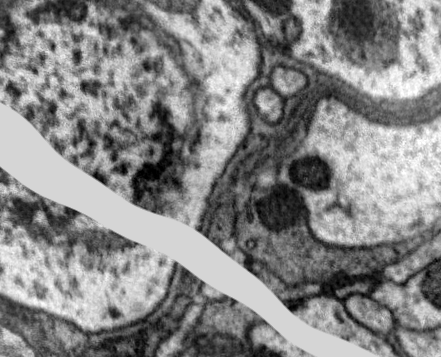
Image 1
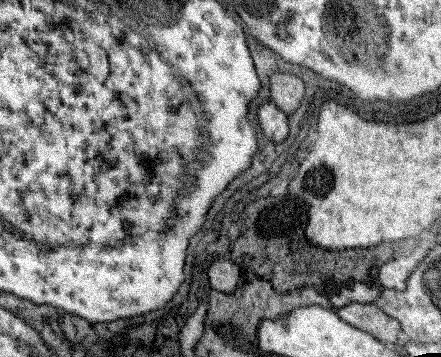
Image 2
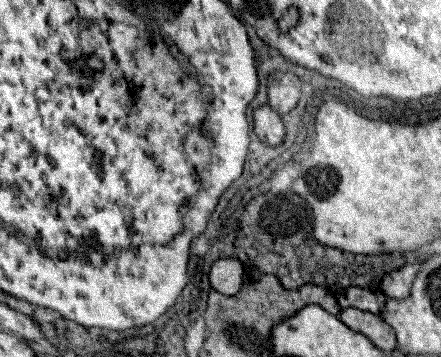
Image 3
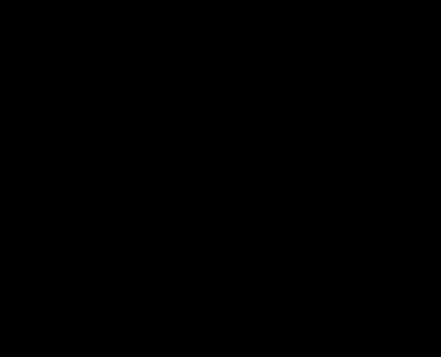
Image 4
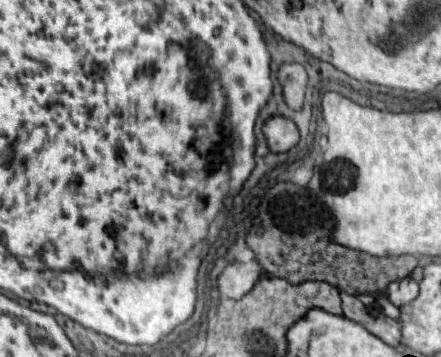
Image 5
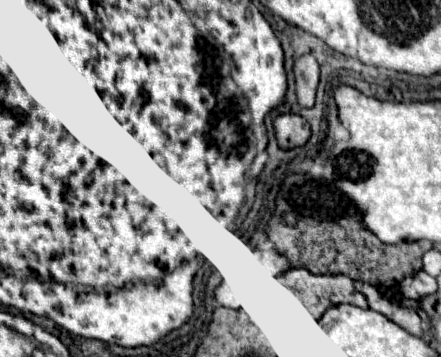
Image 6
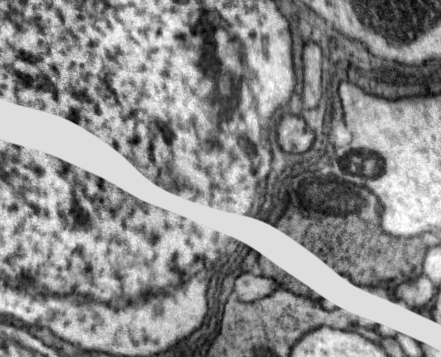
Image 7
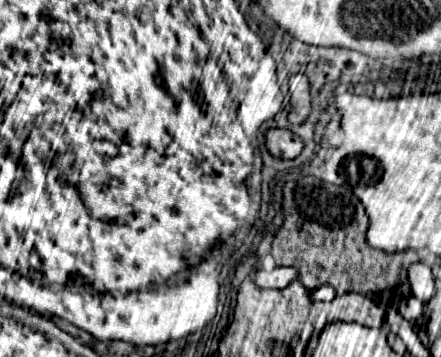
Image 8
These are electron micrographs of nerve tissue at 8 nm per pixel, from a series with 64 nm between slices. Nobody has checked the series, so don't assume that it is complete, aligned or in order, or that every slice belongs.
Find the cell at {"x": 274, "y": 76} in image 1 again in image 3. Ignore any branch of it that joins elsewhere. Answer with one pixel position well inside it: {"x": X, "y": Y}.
{"x": 284, "y": 90}

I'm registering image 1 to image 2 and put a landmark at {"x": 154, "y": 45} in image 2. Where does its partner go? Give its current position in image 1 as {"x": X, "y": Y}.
{"x": 168, "y": 24}

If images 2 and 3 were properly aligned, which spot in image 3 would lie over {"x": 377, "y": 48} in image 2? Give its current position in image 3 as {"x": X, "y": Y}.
{"x": 376, "y": 52}

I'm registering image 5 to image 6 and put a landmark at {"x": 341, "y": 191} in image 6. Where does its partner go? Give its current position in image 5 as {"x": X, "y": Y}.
{"x": 333, "y": 202}

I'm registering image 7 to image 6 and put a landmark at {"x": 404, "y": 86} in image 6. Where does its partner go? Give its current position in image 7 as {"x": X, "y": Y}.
{"x": 401, "y": 87}

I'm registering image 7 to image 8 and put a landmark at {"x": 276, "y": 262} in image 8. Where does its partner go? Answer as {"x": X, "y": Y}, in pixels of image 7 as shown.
{"x": 268, "y": 275}

